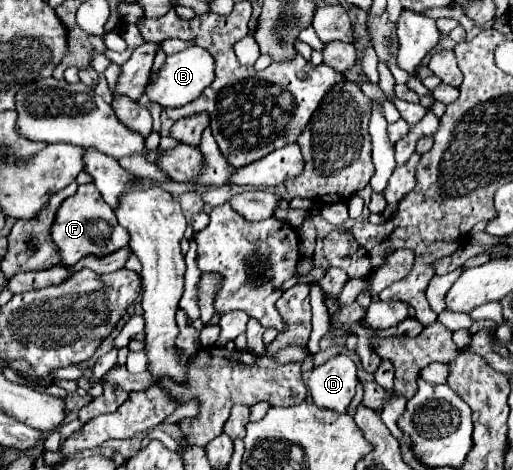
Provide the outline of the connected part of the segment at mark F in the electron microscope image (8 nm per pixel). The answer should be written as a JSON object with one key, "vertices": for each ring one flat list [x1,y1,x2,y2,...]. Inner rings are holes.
{"vertices":[[94,184,78,186,78,192,62,202,56,212,50,236,60,250,60,266,64,268,72,268,84,256,104,256,128,246,128,232,118,224,114,210,102,200]]}

